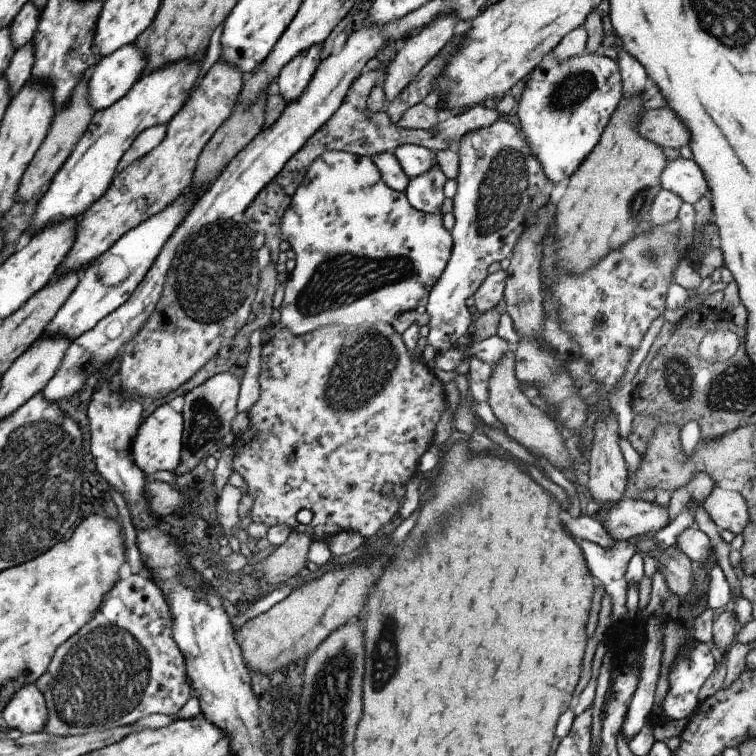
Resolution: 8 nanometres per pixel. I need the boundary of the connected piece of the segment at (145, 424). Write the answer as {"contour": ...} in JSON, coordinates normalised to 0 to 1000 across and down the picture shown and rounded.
{"contour":[[[216,533],[185,558],[172,590],[175,610],[196,631],[202,624],[228,624],[237,611],[239,578],[241,550]]]}

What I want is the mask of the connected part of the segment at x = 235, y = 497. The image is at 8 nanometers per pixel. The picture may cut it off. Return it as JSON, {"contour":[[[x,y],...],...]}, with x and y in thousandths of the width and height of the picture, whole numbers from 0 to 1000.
{"contour":[[[298,639],[283,668],[286,689],[294,697],[294,706],[299,712],[303,722],[316,722],[316,716],[304,702],[317,688],[313,680],[313,668],[319,655],[319,647],[306,644]]]}

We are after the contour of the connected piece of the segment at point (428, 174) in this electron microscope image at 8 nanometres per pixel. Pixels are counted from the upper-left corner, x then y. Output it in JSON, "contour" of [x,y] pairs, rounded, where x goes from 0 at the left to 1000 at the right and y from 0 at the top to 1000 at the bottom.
{"contour":[[[573,218],[549,235],[542,235],[533,255],[549,278],[578,283],[587,263],[585,249],[589,239],[583,224]]]}

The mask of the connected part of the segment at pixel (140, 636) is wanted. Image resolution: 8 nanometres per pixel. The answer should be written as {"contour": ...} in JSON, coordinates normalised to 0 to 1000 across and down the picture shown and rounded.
{"contour":[[[184,761],[157,763],[135,788],[118,823],[73,860],[62,889],[54,892],[45,907],[54,915],[63,943],[56,970],[73,975],[164,962],[198,944],[234,943],[251,923],[253,911],[243,872],[228,845],[228,817],[206,772]]]}

